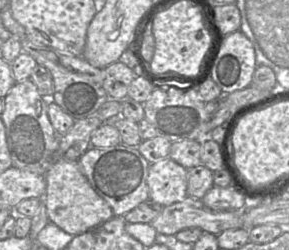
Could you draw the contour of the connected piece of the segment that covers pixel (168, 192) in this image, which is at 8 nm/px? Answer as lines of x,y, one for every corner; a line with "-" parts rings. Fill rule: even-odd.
170,157
150,164
147,177
149,199
163,207
183,201
187,196
188,169

